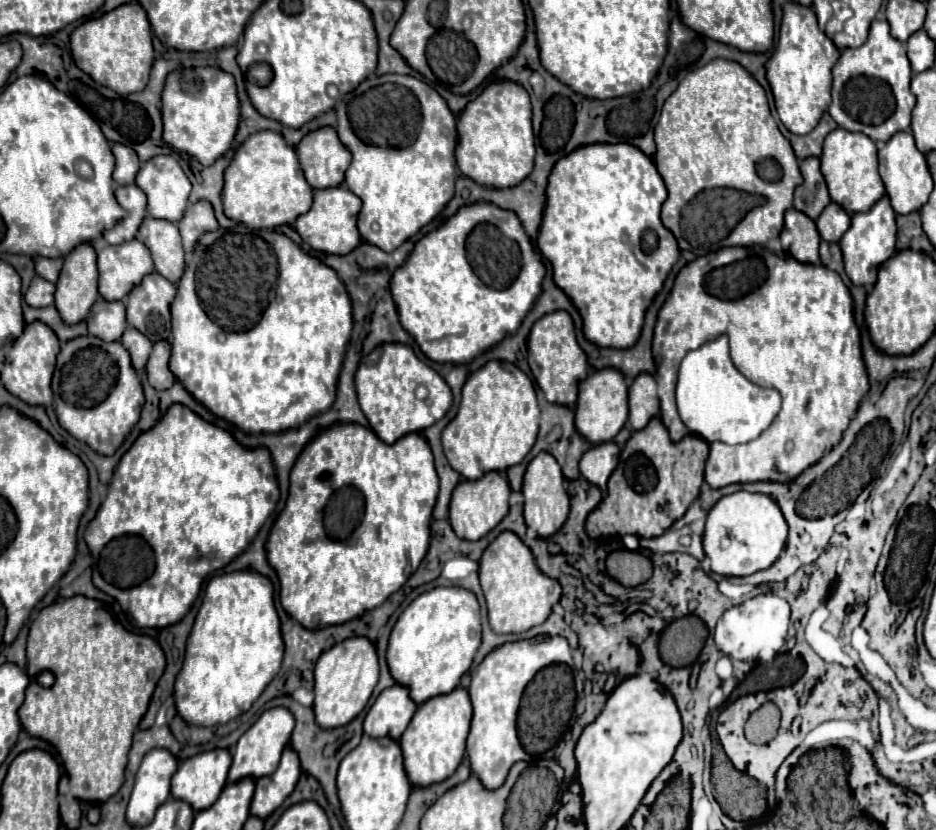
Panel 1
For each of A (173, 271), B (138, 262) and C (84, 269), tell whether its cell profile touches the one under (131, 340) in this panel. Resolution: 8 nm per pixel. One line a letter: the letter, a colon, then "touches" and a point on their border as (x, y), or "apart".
A: apart
B: apart
C: apart

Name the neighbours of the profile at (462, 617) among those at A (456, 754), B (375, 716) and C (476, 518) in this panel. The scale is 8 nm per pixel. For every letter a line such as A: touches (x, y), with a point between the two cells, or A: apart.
A: touches (438, 695)
B: touches (408, 692)
C: apart

